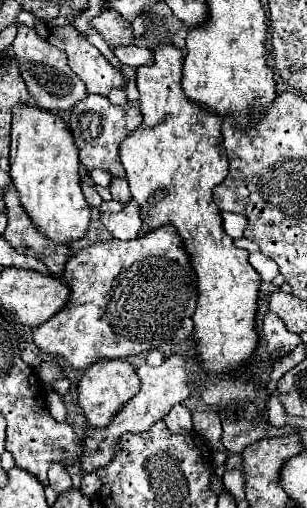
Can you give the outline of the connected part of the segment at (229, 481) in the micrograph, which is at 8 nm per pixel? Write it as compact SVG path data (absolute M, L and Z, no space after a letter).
M241 468L227 470L223 474L223 486L227 490L243 490L243 472L241 472Z

